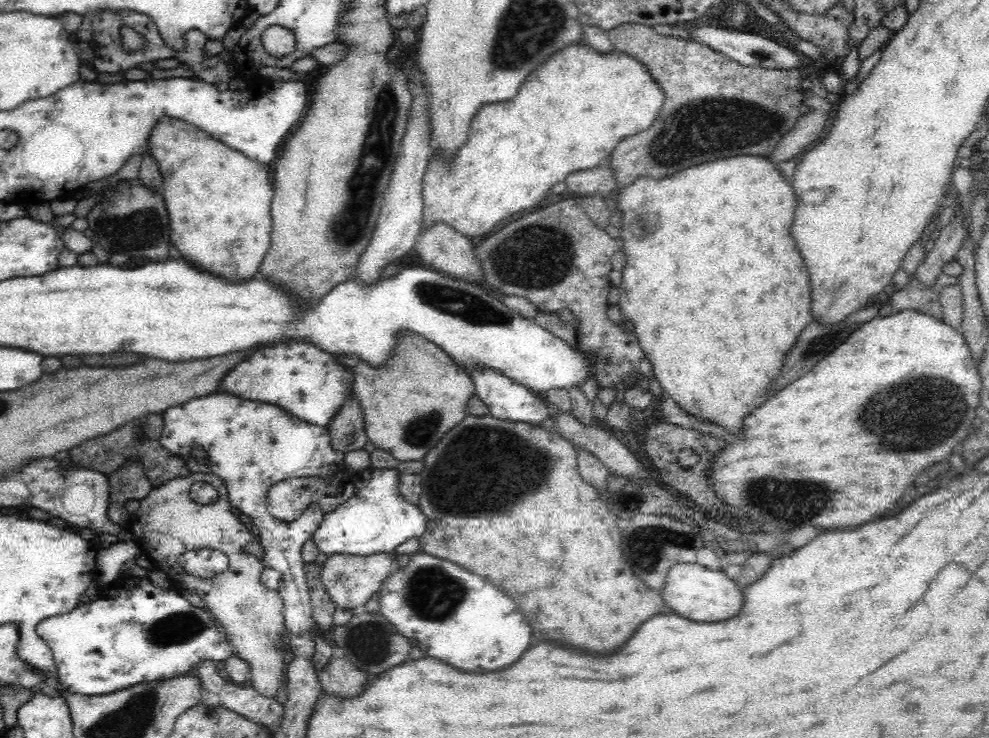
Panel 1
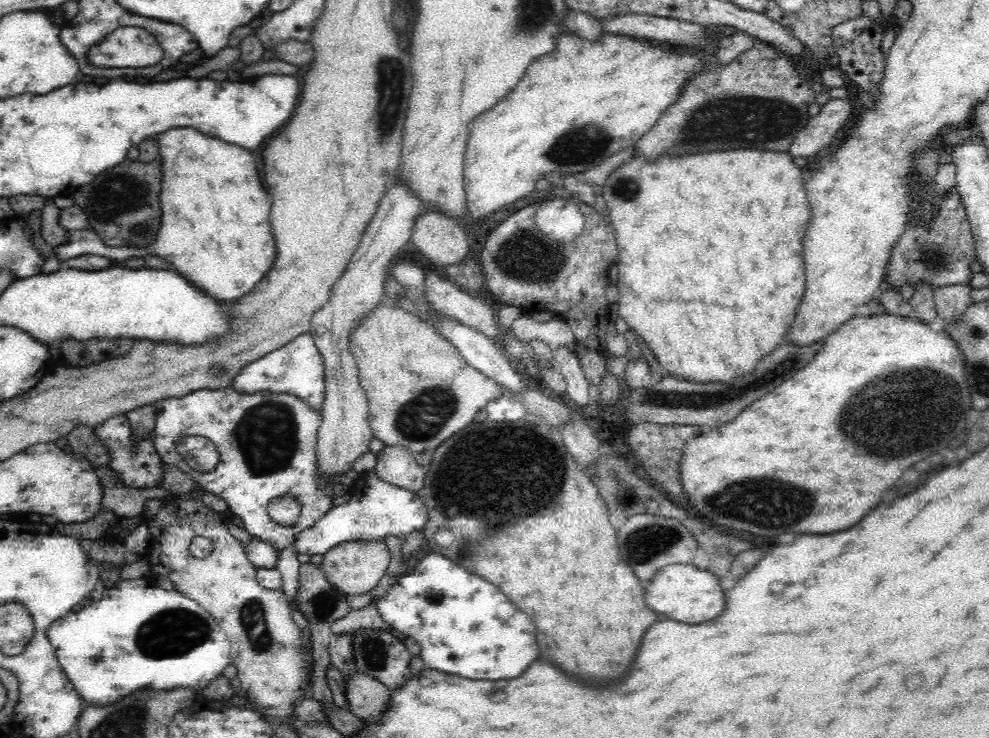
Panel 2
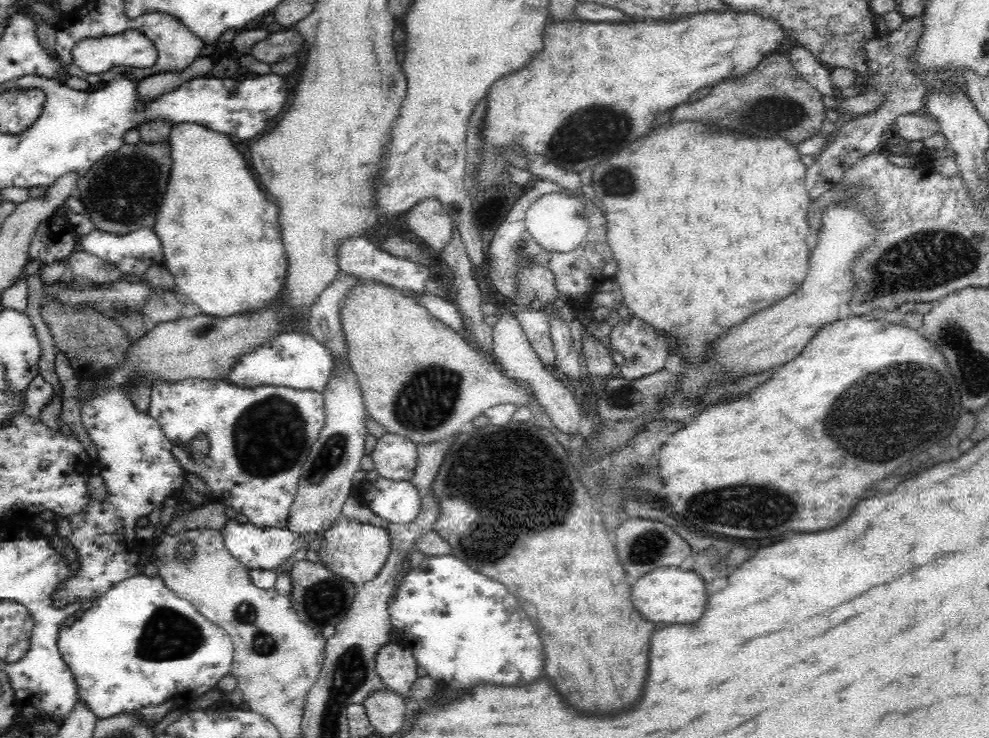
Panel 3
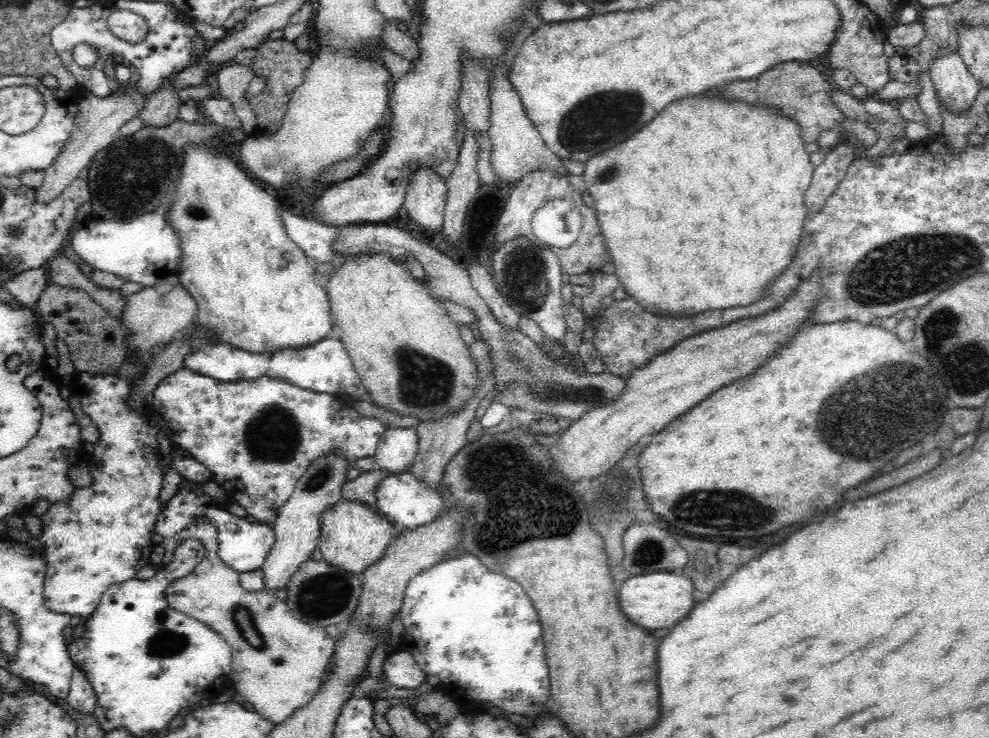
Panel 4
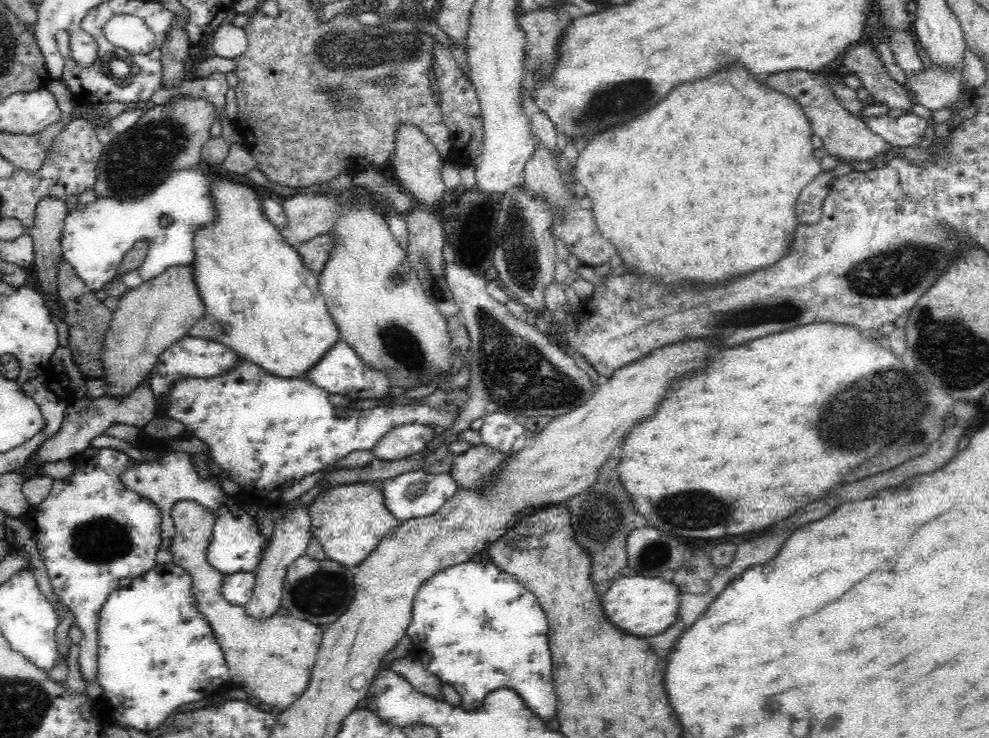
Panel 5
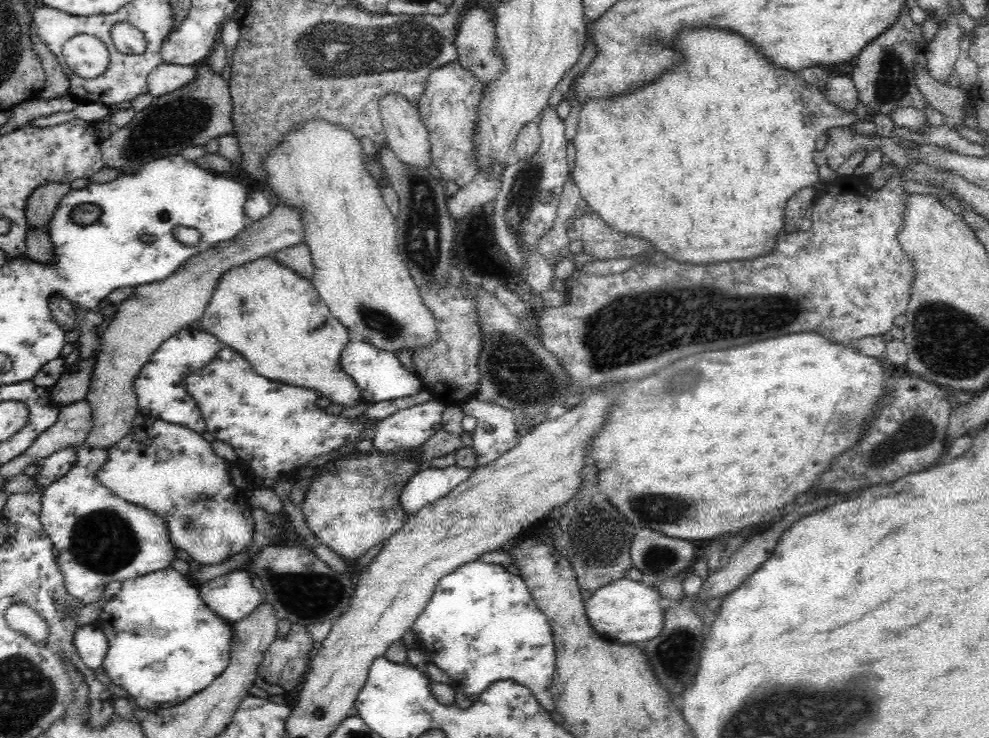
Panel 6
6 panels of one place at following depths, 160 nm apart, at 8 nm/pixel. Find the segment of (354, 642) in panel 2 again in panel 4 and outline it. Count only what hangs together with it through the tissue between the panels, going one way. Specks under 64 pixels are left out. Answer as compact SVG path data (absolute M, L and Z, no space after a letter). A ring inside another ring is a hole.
M392 650L383 662L382 670L386 681L396 688L419 688L425 682L425 672L408 651Z

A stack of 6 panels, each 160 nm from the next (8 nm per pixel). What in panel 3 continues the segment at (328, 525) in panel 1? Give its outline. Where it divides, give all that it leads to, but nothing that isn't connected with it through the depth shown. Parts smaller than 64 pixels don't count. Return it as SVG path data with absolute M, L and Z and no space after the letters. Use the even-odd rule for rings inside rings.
M375 468L366 472L364 480L360 484L360 490L361 505L368 507L376 516L389 522L392 528L410 524L421 511L421 496L414 484L382 478ZM230 519L226 527L221 530L228 553L236 558L236 561L245 564L252 570L276 570L282 563L292 558L296 551L309 550L310 546L315 546L317 543L320 545L326 531L297 534L287 528L257 527L250 523L240 524L235 519Z

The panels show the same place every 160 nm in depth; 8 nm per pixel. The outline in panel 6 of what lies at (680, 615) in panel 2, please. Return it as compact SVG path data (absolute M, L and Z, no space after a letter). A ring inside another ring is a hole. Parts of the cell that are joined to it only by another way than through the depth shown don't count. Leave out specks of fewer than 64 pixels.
M620 578L594 591L585 602L585 614L593 630L608 640L645 642L656 638L664 626L665 610L660 607L660 593L642 581Z

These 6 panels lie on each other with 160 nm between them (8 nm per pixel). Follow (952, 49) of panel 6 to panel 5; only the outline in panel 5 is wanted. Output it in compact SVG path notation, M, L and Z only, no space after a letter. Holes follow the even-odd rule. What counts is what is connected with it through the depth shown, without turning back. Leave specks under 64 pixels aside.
M932 66L916 75L907 75L904 86L912 92L918 104L935 111L953 105L960 92L961 74L945 72Z

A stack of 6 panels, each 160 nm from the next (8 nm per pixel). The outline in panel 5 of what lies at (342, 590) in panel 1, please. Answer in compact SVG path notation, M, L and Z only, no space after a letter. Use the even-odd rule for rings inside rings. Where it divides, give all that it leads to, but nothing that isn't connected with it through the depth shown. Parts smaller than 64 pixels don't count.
M372 484L346 486L344 504L316 504L309 506L313 536L322 546L326 559L354 570L376 548L378 543L401 522L384 506L382 488Z

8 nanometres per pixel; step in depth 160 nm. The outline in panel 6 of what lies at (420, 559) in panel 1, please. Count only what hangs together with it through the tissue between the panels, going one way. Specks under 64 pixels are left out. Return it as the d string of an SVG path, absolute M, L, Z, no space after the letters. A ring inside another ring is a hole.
M478 559L464 563L438 580L432 598L418 615L412 631L418 640L419 653L426 658L425 662L438 666L448 674L472 703L492 683L514 681L530 689L544 710L552 711L555 710L555 702L550 694L550 684L554 678L556 649L552 642L550 623L544 616L519 574L504 565L484 563Z

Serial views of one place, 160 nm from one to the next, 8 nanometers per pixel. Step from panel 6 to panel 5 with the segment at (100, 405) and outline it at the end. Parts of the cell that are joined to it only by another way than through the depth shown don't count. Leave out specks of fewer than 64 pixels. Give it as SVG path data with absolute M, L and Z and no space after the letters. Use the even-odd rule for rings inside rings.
M302 192L291 198L284 198L282 202L283 210L288 215L288 223L279 229L279 234L285 238L287 244L297 246L303 242L309 241L318 235L324 235L325 232L338 222L336 215L335 202L329 200L327 194L312 194L311 192ZM190 264L173 266L158 277L126 291L113 312L101 352L104 374L100 379L105 382L108 397L124 396L139 386L149 376L159 356L172 343L182 339L203 314L204 303L192 279Z

